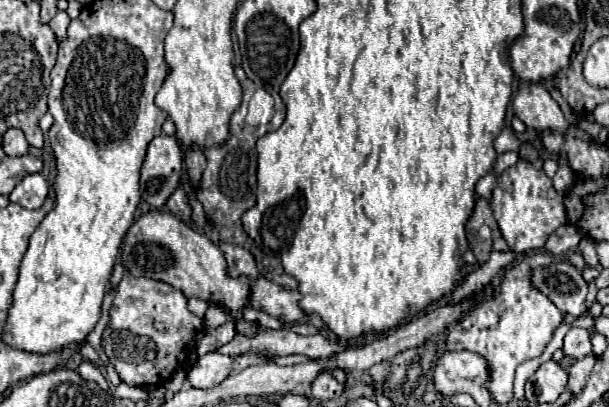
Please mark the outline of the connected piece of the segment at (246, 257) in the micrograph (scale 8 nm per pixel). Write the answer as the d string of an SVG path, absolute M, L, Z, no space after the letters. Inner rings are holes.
M220 243L220 251L224 253L224 259L228 263L228 269L226 271L228 271L230 277L244 275L250 281L254 281L254 279L260 277L252 253L250 251L244 251L244 247L232 247L230 243ZM234 257L236 257L236 263L234 263Z

